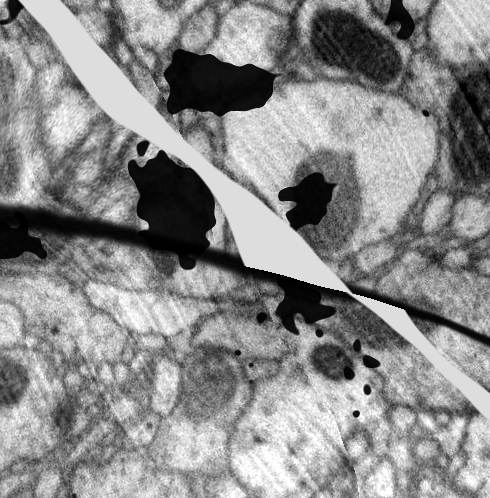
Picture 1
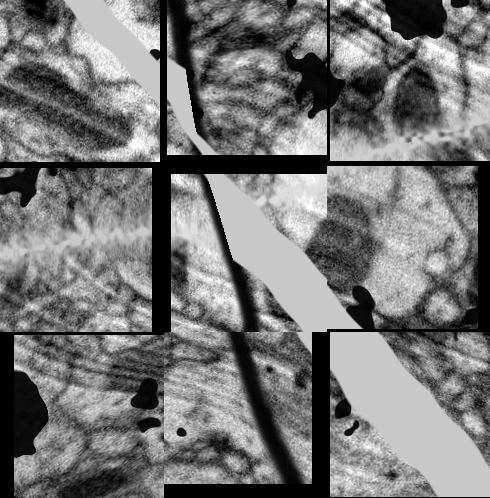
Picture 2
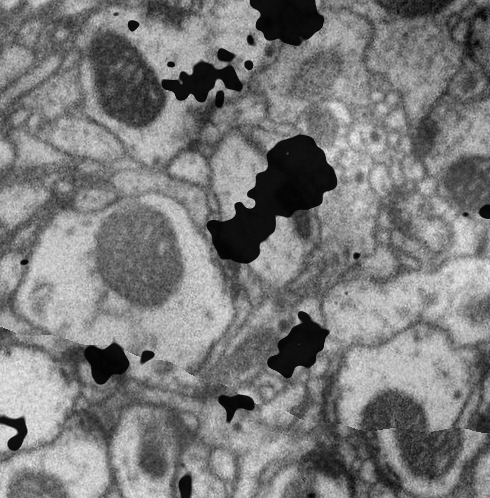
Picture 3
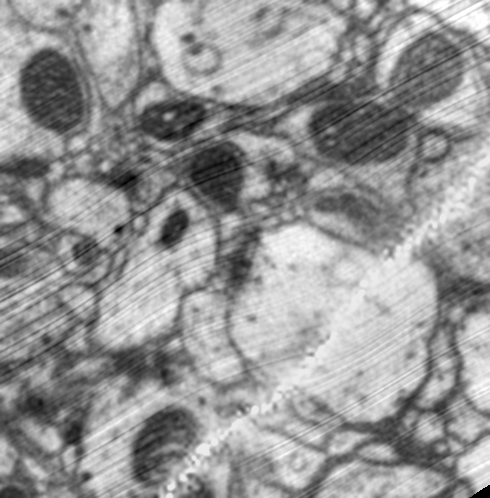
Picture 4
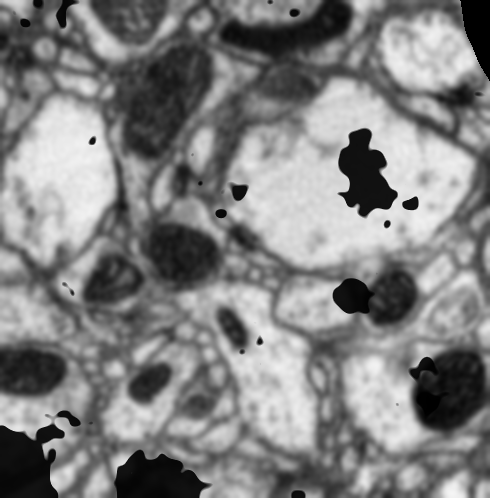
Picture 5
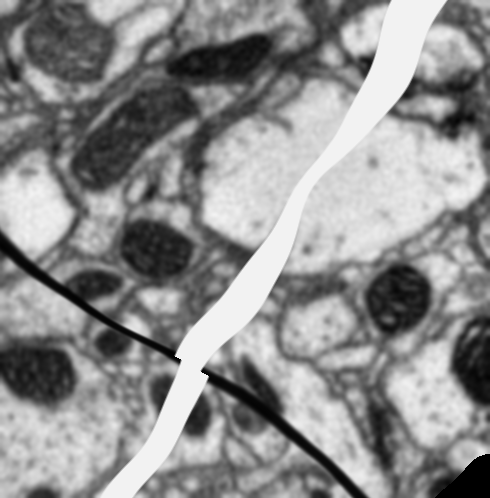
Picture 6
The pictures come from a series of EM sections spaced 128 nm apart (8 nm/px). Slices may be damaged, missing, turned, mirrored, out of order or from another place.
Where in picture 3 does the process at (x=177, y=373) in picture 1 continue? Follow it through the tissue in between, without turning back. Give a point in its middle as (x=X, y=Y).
(x=323, y=121)

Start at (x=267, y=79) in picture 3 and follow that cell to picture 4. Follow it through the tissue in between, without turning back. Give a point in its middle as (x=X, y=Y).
(x=16, y=285)

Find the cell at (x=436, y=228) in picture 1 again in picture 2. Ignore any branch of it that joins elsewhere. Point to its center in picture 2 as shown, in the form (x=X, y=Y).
(x=441, y=307)

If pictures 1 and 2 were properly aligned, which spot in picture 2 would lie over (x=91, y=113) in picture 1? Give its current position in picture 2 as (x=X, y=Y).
(x=214, y=0)

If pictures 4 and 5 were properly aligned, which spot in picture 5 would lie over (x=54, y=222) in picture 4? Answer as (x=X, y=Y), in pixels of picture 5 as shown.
(x=146, y=418)

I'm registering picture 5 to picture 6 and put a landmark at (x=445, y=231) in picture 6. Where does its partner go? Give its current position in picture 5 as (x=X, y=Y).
(x=452, y=236)

